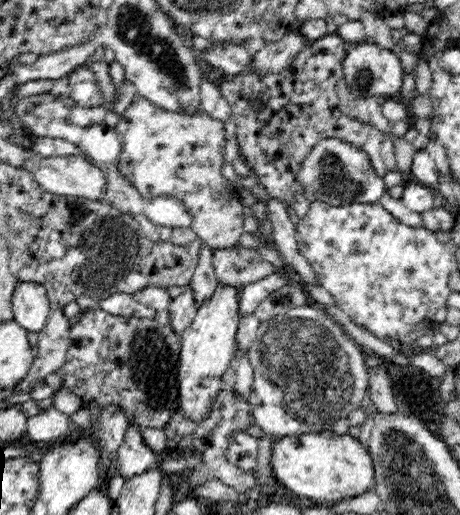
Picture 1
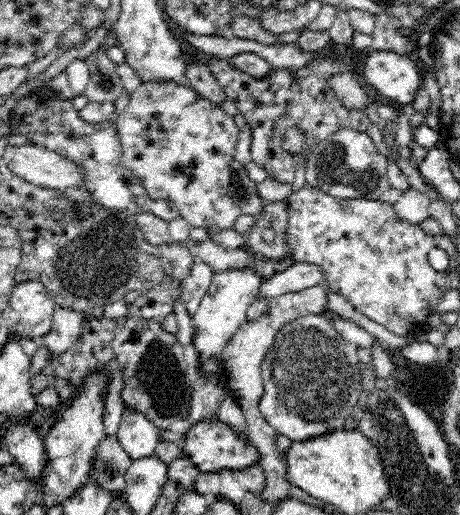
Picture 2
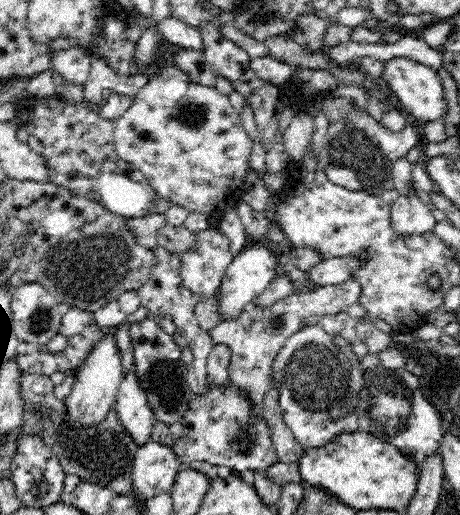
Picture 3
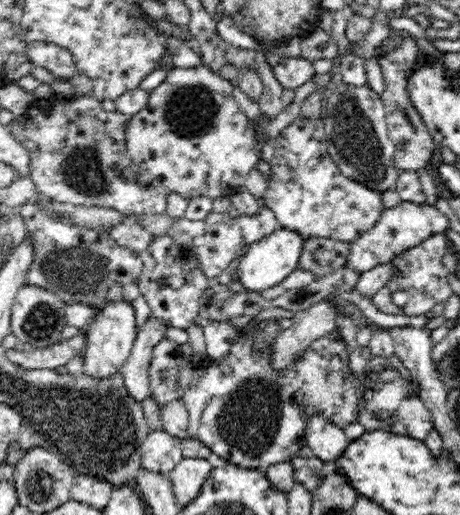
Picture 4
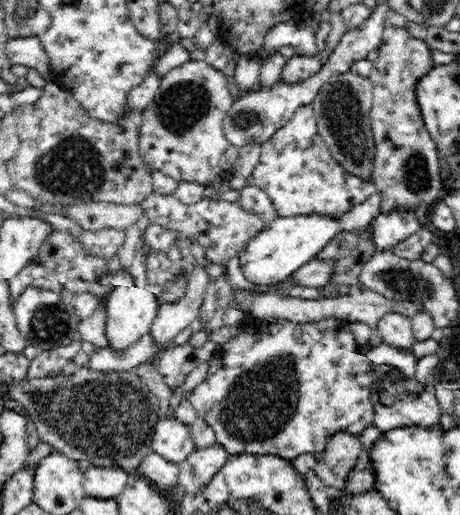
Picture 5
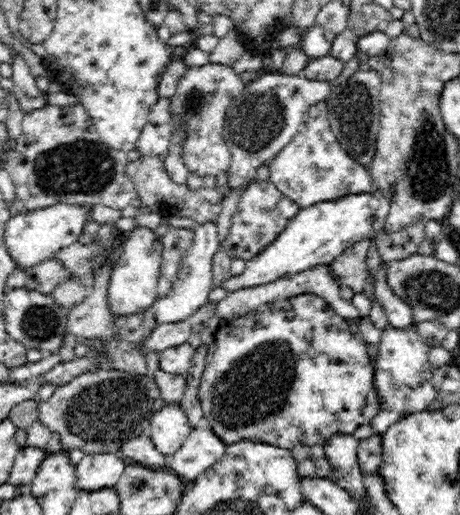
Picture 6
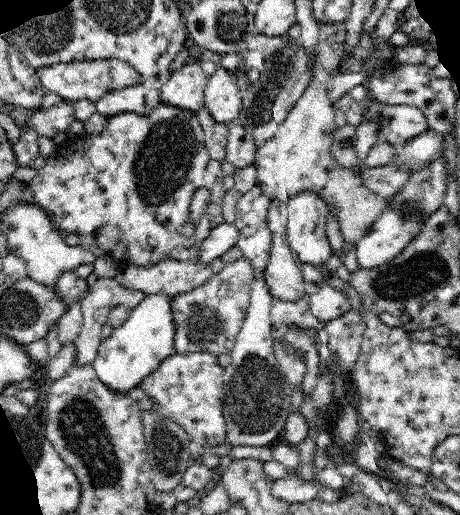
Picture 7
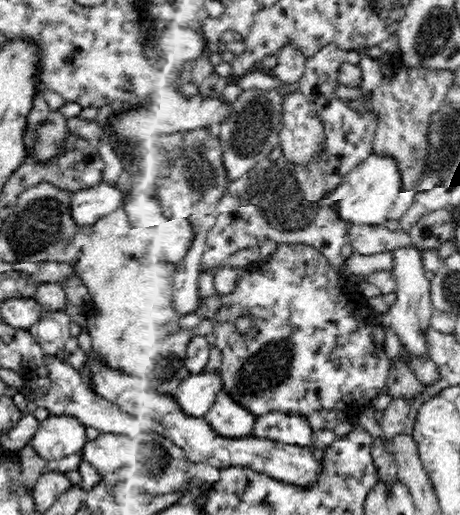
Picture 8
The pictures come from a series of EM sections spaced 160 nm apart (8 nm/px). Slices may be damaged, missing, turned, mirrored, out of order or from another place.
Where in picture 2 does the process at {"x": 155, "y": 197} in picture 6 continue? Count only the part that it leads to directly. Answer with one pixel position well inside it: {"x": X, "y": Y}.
{"x": 198, "y": 284}

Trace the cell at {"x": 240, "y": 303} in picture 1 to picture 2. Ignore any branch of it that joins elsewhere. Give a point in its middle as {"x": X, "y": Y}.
{"x": 300, "y": 276}

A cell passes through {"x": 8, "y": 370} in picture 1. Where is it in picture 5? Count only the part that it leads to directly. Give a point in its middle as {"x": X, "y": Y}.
{"x": 13, "y": 455}

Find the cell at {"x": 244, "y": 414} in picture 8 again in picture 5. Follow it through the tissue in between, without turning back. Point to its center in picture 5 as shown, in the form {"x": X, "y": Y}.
{"x": 197, "y": 471}

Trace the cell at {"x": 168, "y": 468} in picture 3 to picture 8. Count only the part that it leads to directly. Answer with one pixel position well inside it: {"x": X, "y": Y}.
{"x": 197, "y": 394}

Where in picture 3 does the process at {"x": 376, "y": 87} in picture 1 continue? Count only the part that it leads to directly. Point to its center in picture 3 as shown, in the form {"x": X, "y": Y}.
{"x": 420, "y": 90}

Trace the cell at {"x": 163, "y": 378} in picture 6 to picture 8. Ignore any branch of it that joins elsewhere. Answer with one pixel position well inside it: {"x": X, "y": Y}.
{"x": 130, "y": 319}

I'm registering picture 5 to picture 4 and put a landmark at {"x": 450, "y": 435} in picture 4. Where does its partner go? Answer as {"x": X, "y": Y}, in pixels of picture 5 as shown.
{"x": 459, "y": 437}

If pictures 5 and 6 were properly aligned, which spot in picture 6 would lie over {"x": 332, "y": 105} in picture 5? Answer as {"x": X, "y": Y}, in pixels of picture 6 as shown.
{"x": 341, "y": 107}

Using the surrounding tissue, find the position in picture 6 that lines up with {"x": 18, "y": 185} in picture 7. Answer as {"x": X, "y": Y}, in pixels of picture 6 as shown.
{"x": 400, "y": 409}

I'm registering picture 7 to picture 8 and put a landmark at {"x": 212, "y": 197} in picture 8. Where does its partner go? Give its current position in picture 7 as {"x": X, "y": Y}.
{"x": 263, "y": 313}

